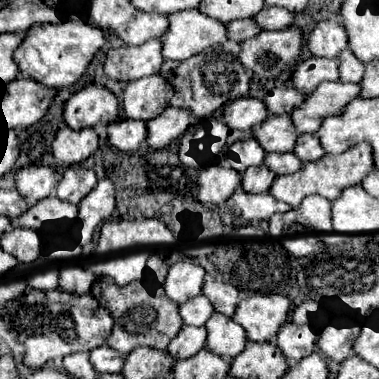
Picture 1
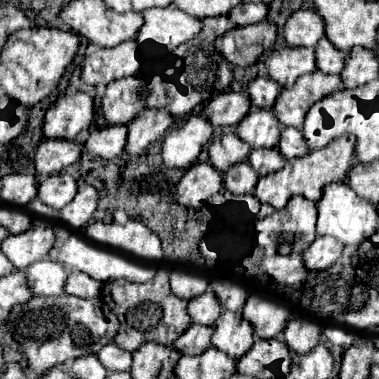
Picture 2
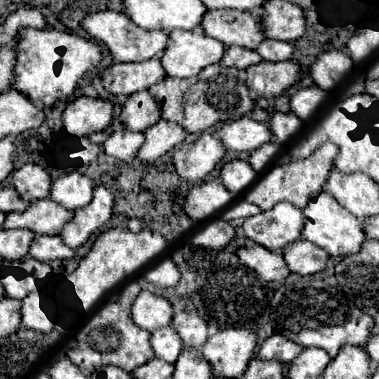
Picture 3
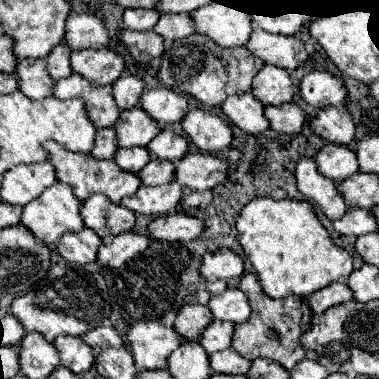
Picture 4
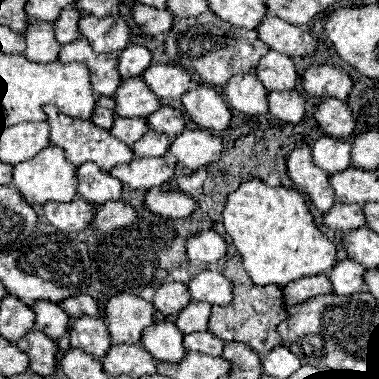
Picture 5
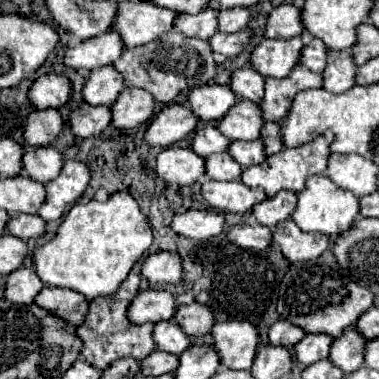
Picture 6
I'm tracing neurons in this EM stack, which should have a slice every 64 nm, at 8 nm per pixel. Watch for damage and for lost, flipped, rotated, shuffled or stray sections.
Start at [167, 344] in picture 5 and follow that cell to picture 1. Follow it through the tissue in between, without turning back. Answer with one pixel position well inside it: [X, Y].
[225, 336]

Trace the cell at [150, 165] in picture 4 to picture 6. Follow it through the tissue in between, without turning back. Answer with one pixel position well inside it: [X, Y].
[222, 166]

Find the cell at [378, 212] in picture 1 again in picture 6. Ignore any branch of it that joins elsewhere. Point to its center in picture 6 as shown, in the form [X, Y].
[323, 208]

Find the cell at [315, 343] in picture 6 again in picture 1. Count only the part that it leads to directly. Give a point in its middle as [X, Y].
[337, 341]

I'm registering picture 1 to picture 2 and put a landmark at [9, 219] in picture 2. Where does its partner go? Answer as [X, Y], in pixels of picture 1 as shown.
[10, 247]

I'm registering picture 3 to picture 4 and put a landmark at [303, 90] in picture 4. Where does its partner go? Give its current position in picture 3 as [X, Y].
[99, 116]

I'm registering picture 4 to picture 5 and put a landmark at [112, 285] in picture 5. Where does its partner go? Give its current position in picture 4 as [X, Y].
[138, 314]

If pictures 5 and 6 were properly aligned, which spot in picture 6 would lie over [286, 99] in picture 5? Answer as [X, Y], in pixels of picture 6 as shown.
[98, 112]

